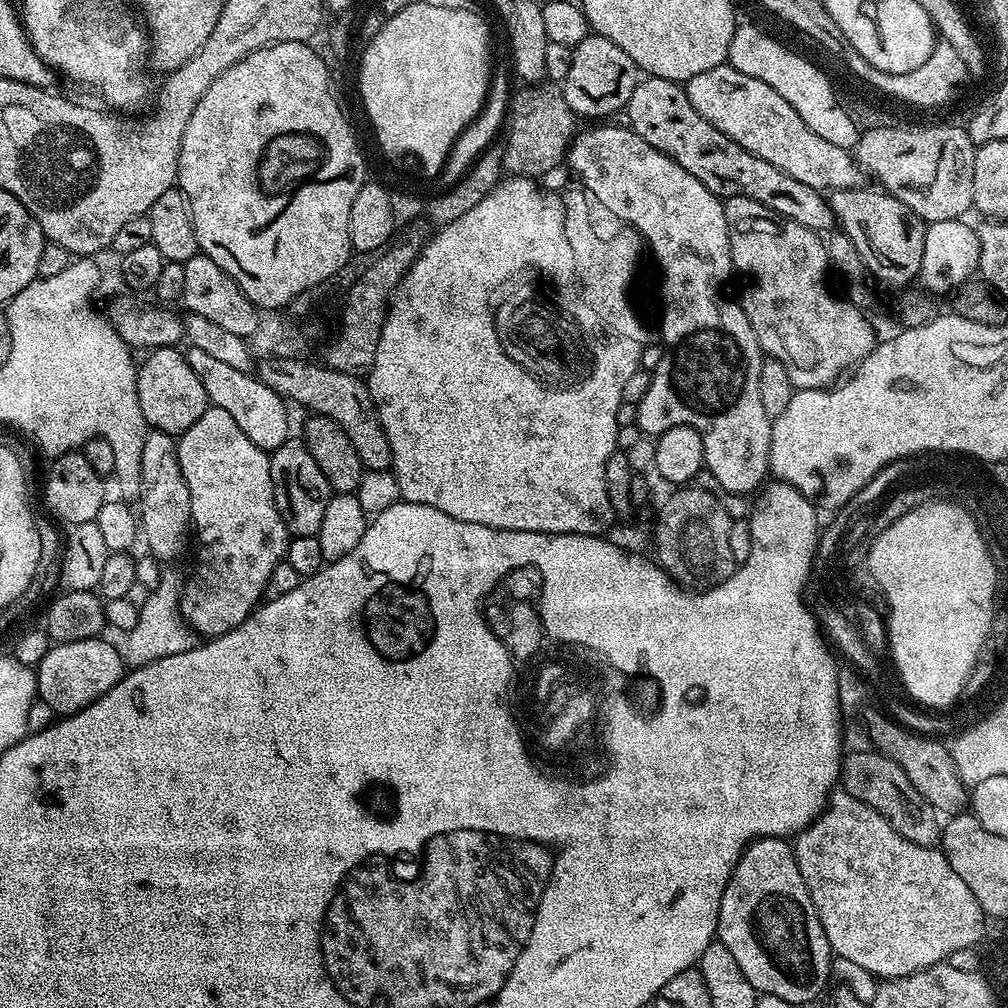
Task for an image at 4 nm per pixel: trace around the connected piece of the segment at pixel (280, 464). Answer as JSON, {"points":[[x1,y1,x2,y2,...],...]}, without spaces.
{"points":[[290,438,271,452,270,478,276,505,289,533,292,536,316,535,322,526,322,518,326,515,326,506,334,493,330,482,326,482,326,474,318,470,318,462,314,462,314,454,310,454,303,439]]}

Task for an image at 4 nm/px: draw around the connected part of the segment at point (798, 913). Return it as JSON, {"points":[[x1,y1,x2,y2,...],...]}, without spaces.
{"points":[[762,836,745,846,722,894,716,935,719,943,734,954,750,986,754,986,757,993,782,998,782,1002,794,1002,797,1006,814,1003,823,994,828,978,833,975,832,947,826,938,826,930,822,930,818,910,814,910,814,902,810,902,810,890,806,890,806,882,802,882,796,849,787,839]]}

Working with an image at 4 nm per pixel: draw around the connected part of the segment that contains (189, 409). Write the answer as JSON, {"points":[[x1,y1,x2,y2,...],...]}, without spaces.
{"points":[[179,347,153,348,139,365,136,373,138,386,138,406,142,406,144,423,149,429,164,431,166,434,179,438,202,414,210,407,206,394,206,386,194,374,187,355]]}

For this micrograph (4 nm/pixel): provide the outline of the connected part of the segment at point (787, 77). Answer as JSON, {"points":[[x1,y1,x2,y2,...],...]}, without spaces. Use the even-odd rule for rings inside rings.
{"points":[[741,23,730,42,727,63,734,70,742,70,742,74,750,74,750,78,758,78,758,82,766,82,770,90,778,90,794,110,798,110,798,118,818,134,818,138,826,138,826,142,834,142,834,146,855,149,861,130,852,121,852,113,836,101,836,92,828,81,828,76,816,64,811,64,804,56,791,52,784,44,779,44,772,36,767,36,760,28,752,24]]}

